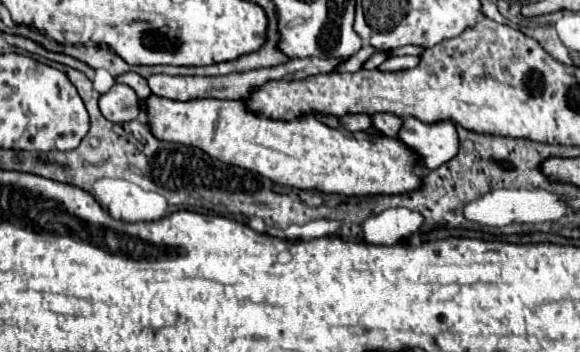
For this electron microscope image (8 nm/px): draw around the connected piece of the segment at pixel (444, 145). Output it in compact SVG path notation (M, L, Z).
M408 117L404 119L396 139L420 155L418 165L424 169L436 169L458 153L458 135L452 121L422 123Z

